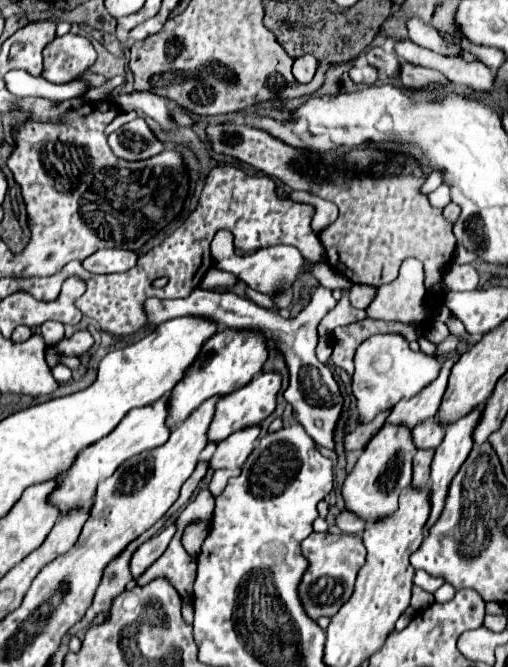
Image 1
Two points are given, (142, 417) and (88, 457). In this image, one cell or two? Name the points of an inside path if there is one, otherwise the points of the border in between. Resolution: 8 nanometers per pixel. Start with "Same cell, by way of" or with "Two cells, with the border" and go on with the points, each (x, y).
Same cell, by way of (138, 431)

